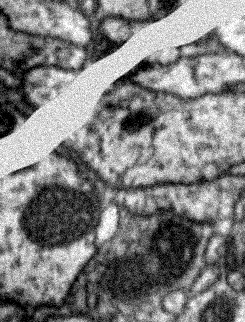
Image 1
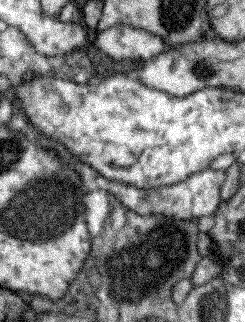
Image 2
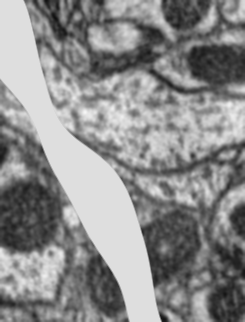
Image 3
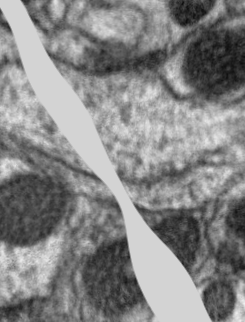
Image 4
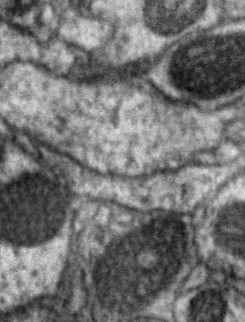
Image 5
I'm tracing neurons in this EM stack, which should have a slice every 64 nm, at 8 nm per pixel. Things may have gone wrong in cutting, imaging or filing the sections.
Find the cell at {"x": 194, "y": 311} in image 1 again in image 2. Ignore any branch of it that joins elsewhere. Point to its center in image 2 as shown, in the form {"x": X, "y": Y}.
{"x": 215, "y": 313}

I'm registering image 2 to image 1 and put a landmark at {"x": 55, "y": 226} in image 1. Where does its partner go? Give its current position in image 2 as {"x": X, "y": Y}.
{"x": 40, "y": 221}

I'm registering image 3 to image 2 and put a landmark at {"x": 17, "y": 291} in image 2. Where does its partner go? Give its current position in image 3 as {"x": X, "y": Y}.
{"x": 15, "y": 302}

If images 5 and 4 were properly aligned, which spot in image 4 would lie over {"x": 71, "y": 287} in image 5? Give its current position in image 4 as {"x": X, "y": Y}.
{"x": 61, "y": 287}

